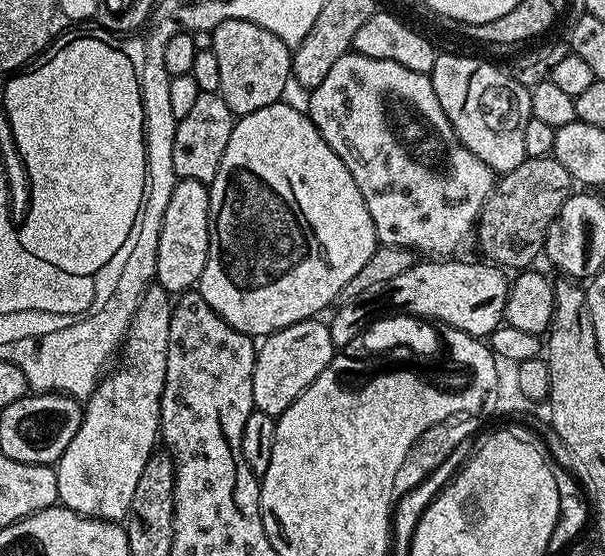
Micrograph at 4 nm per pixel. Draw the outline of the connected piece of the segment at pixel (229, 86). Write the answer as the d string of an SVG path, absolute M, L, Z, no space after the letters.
M235 19L213 24L212 32L215 37L213 51L220 65L219 92L235 117L256 113L256 109L264 109L285 96L282 94L286 91L286 82L289 84L292 79L292 49L284 45L276 33L268 33L268 29L252 25L252 21Z

